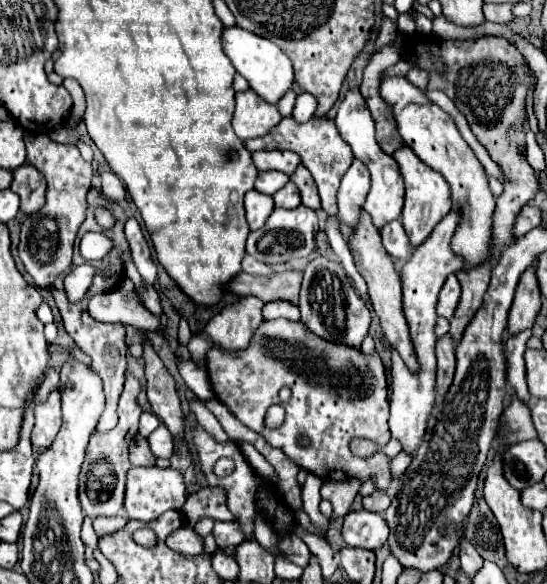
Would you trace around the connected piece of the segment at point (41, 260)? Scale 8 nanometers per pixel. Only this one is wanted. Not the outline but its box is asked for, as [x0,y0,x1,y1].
[18,131,92,291]

